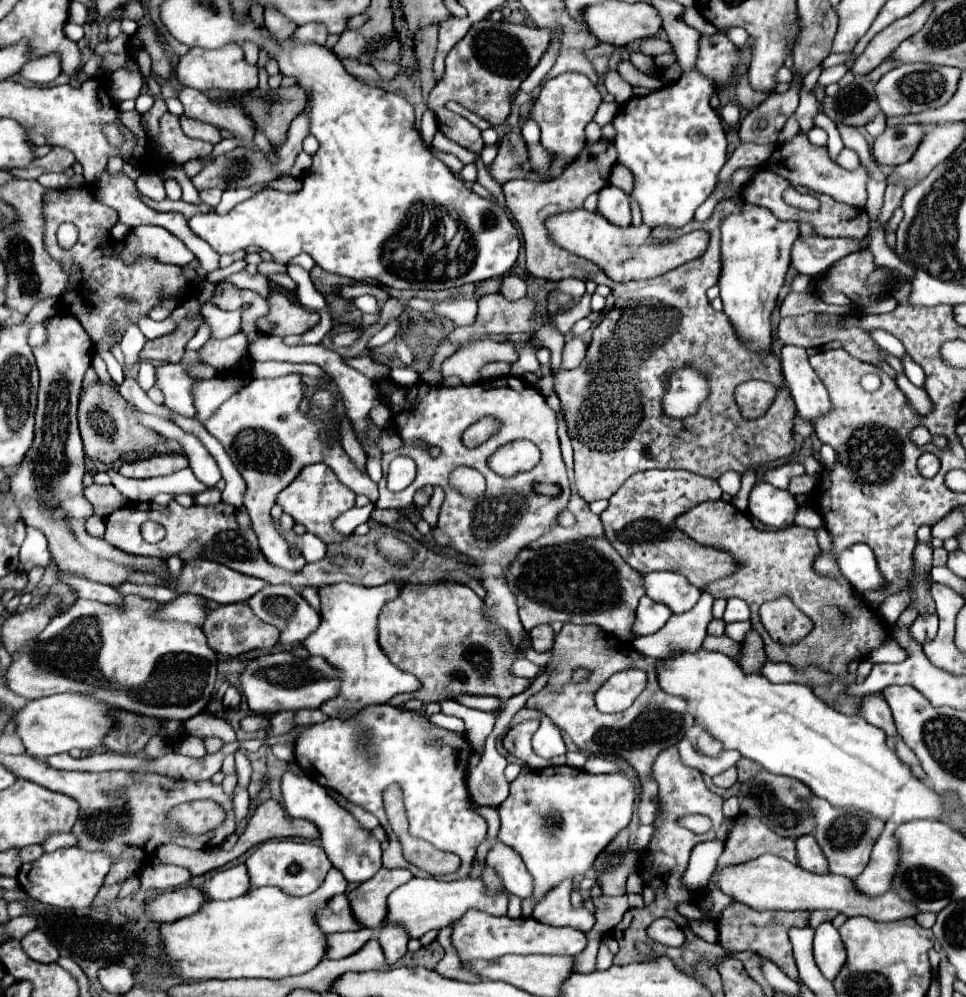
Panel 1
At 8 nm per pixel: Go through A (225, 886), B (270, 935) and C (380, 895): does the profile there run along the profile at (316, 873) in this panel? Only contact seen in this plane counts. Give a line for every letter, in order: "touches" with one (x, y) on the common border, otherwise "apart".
A: touches (247, 875)
B: touches (291, 894)
C: apart

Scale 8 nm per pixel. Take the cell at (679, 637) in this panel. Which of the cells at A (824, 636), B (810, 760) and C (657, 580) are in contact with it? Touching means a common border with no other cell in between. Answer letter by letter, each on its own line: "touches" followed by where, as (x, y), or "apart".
A: touches (710, 594)
B: touches (679, 650)
C: touches (691, 608)

